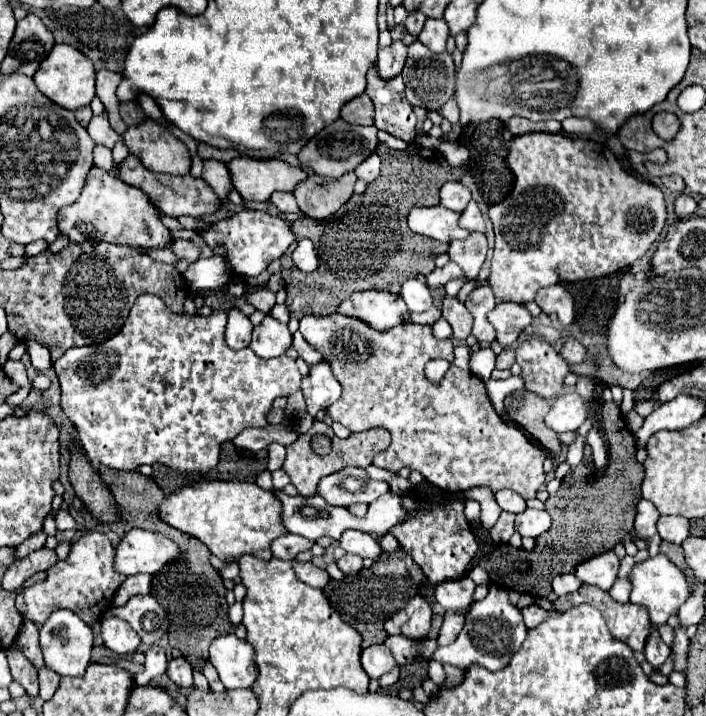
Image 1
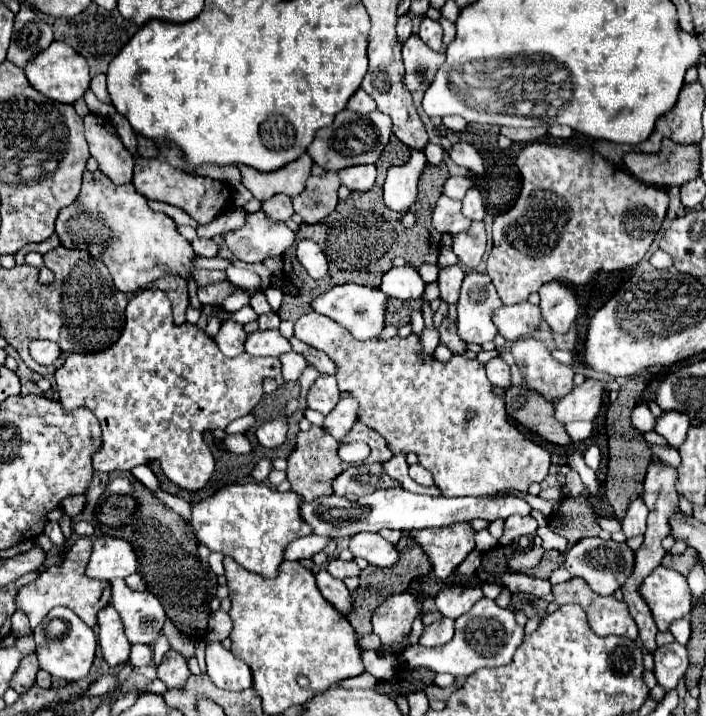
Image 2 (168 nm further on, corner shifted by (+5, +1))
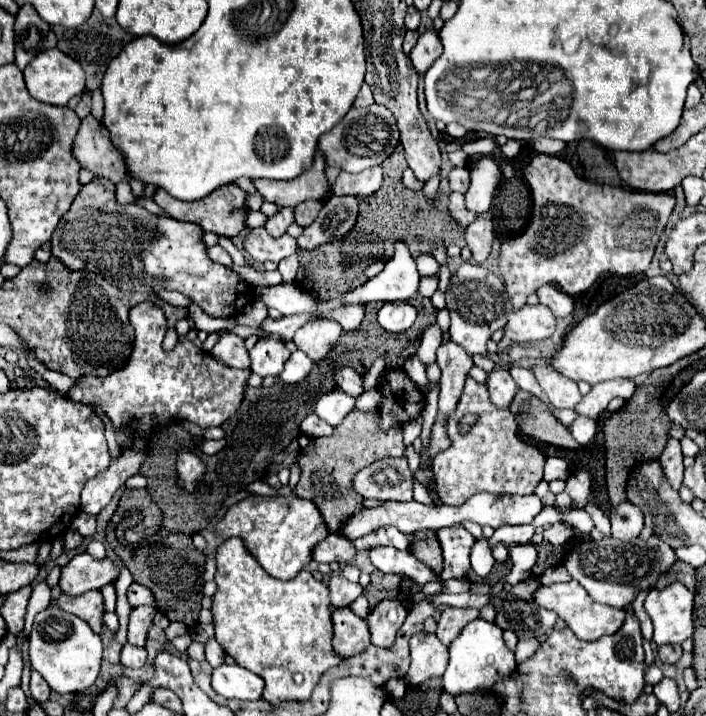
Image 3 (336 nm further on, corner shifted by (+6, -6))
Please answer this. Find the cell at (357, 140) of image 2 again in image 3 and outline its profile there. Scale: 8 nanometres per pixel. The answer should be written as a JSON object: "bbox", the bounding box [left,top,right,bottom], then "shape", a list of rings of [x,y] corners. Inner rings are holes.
{"bbox":[318,104,400,172],"shape":[[[372,104],[368,108],[350,108],[336,128],[320,138],[318,146],[324,152],[328,166],[338,166],[346,172],[362,172],[368,166],[382,164],[394,152],[398,140],[400,134],[394,114],[382,104]]]}

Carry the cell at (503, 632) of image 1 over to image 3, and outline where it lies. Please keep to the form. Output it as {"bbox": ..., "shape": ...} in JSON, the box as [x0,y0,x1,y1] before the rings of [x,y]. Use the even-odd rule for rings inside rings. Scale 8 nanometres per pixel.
{"bbox":[444,618,516,696],"shape":[[[476,618],[450,646],[450,664],[444,672],[444,690],[452,696],[476,694],[478,690],[484,690],[488,686],[494,686],[498,680],[508,678],[514,670],[516,660],[502,640],[502,630],[496,624]]]}

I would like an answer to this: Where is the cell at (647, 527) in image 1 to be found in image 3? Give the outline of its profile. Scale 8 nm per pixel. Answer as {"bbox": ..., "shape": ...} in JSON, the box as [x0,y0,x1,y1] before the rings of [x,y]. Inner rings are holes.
{"bbox":[610,502,644,540],"shape":[[[632,502],[612,506],[610,522],[612,522],[612,538],[616,540],[632,540],[644,528],[644,516]]]}

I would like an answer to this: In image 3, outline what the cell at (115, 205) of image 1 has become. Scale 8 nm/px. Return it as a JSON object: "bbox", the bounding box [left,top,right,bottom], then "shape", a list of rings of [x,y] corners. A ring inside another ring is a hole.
{"bbox":[52,178,254,316],"shape":[[[92,178],[80,188],[70,210],[62,216],[52,236],[52,256],[56,256],[70,270],[90,270],[106,276],[110,284],[124,292],[162,292],[178,290],[194,300],[210,316],[234,316],[252,302],[254,288],[232,268],[216,264],[208,258],[208,246],[202,242],[202,228],[174,220],[170,216],[154,216],[136,204],[118,204],[114,196],[114,184],[106,178]]]}

